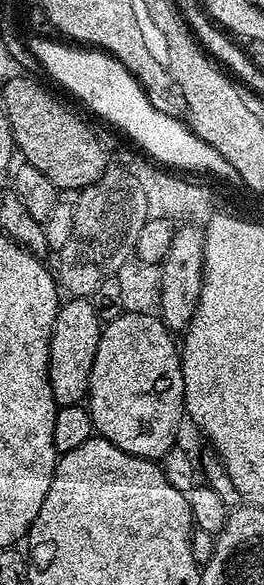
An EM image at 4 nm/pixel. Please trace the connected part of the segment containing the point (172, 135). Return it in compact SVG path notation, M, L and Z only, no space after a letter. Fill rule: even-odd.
M32 36L27 40L26 47L34 61L38 61L39 65L44 67L45 71L60 86L64 87L68 92L72 93L76 98L80 99L92 112L96 113L100 118L108 121L110 124L122 129L151 160L166 166L167 168L181 171L184 173L198 172L206 177L214 175L222 181L229 181L233 187L238 187L241 178L236 169L219 152L217 152L213 143L200 141L194 133L192 133L185 123L180 122L174 117L169 117L166 113L161 113L154 105L152 105L146 90L139 83L138 79L113 55L107 55L97 49L89 49L86 47L77 47L73 44L61 41L58 43L44 37Z

